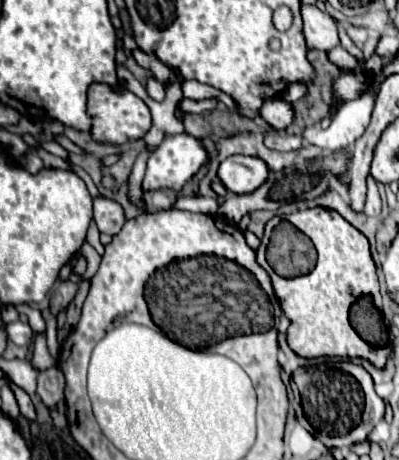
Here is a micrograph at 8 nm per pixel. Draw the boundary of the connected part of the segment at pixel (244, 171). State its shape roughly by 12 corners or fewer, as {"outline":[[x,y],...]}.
{"outline":[[254,156],[220,162],[218,178],[234,194],[254,192],[268,168]]}

